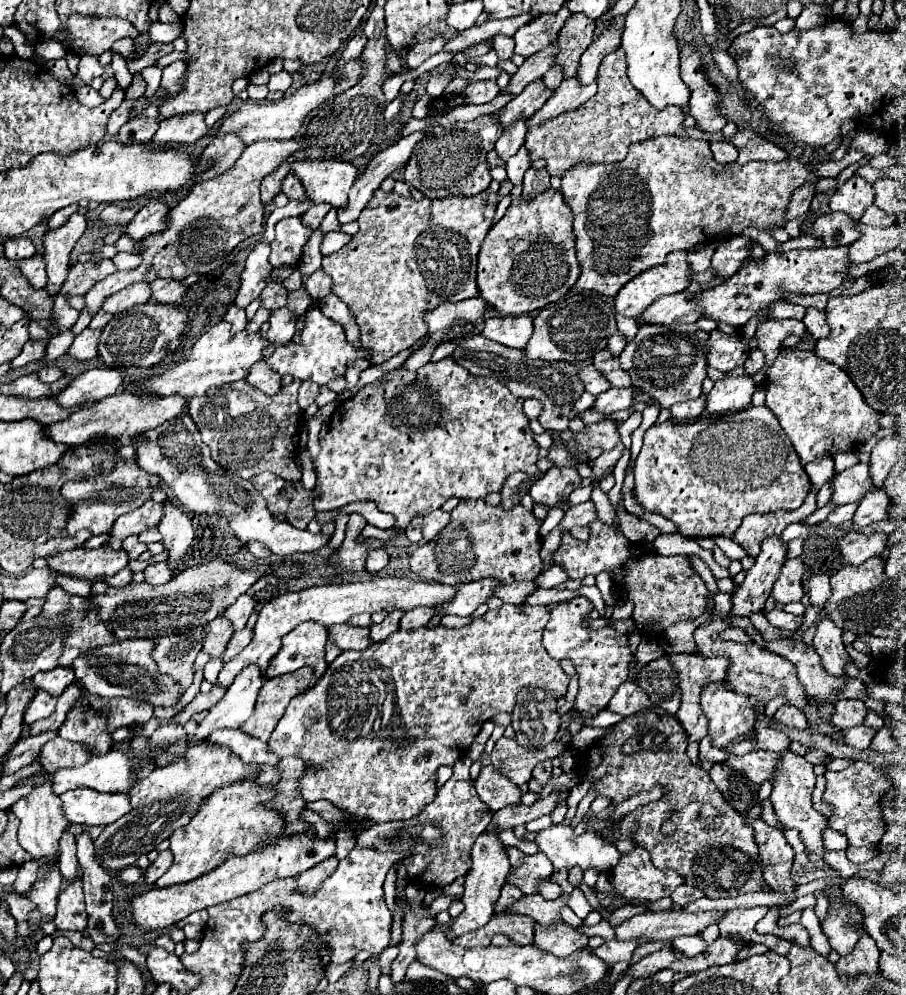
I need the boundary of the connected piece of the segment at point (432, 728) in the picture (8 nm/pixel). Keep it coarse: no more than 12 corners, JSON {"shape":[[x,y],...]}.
{"shape":[[546,606],[340,654],[270,750],[306,802],[410,820],[520,688]]}

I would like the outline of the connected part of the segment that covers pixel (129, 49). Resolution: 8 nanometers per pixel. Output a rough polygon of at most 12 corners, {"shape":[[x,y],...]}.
{"shape":[[122,38],[112,46],[124,58],[134,53],[133,40]]}

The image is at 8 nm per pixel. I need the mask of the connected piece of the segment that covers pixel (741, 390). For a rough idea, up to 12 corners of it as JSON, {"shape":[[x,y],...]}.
{"shape":[[724,374],[706,394],[706,414],[748,408],[756,384]]}

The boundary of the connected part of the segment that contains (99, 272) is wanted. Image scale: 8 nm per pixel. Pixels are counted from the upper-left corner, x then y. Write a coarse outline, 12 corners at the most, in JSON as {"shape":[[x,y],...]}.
{"shape":[[92,254],[86,264],[76,262],[62,292],[86,294],[96,282],[114,274],[112,260]]}

